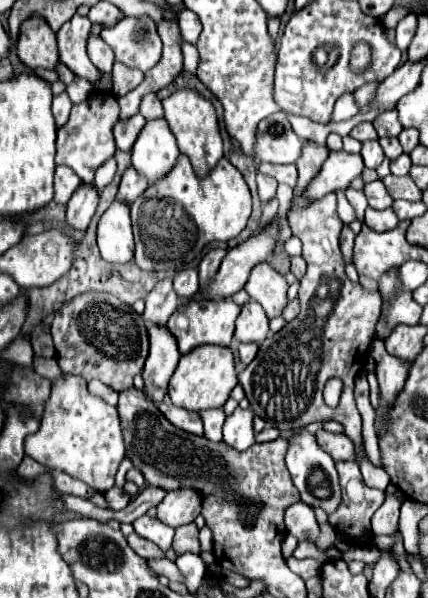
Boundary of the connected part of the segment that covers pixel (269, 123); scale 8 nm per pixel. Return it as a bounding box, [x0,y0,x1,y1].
[256,113,302,163]

